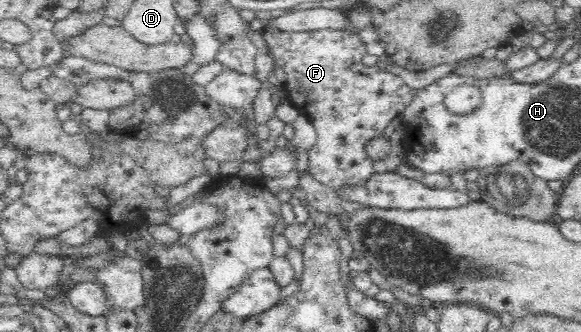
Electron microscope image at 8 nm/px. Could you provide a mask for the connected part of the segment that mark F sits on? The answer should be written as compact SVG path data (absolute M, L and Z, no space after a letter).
M265 28L262 34L269 56L277 62L278 68L283 68L287 76L283 84L287 98L300 112L311 118L316 128L317 142L308 150L309 173L334 189L362 183L374 171L373 160L367 158L365 152L367 141L384 134L388 124L413 100L416 90L394 73L375 66L365 66L362 56L366 53L366 45L361 41L359 33L338 28L307 32L281 32Z

